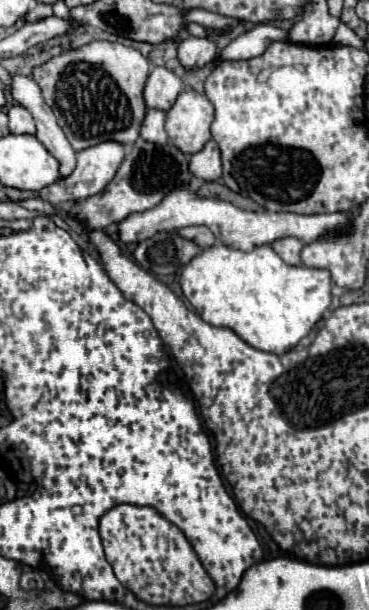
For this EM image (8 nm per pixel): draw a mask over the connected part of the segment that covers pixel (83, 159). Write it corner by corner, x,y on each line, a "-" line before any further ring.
106,140
102,144
84,148
84,150
78,152
78,162
76,162
74,172
70,176
64,176
64,178
56,180
54,184
42,188
38,192
38,198
50,202
52,206
58,206
62,202
76,202
76,200
94,196
94,194
102,192
102,188
106,188
106,184
114,178
114,174
120,168
120,164
122,164
124,158
126,158
126,146
118,144
116,140

